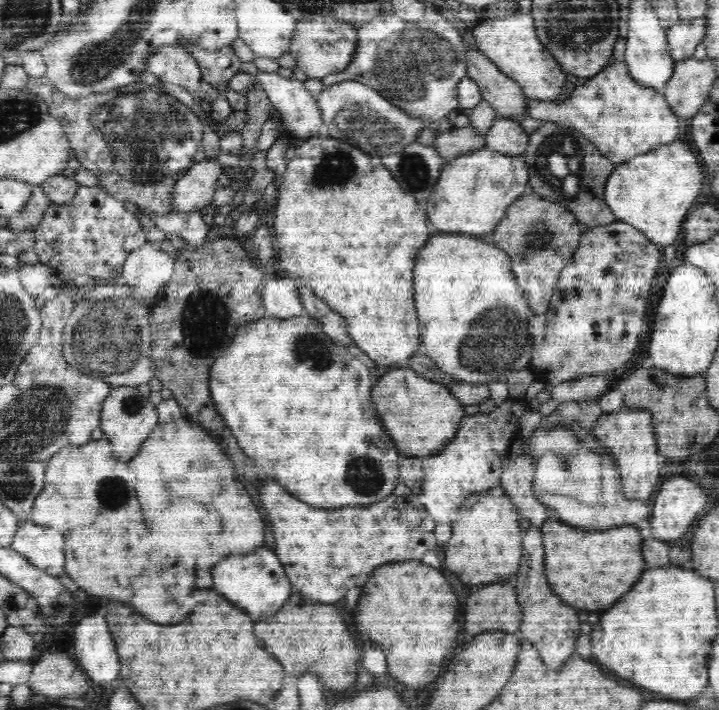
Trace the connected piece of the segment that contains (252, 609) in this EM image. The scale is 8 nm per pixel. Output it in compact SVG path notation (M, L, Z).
M266 546L250 554L232 556L224 562L218 562L212 570L212 578L214 578L214 588L222 596L226 596L226 600L230 600L232 604L244 608L250 614L250 618L274 616L292 594L292 584L284 574L280 559L272 548Z

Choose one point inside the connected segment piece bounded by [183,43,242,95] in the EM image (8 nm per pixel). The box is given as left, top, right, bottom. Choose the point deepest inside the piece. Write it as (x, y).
(217, 67)

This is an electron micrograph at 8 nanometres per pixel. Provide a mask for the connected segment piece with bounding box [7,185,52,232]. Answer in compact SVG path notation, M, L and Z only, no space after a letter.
M32 185L26 204L24 204L20 212L16 212L16 214L9 217L8 228L11 228L14 232L35 231L40 227L51 203L50 197L44 193L42 185Z

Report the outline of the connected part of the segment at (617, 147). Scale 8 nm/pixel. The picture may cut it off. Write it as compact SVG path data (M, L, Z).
M624 62L604 67L588 84L578 86L578 90L560 104L558 101L530 100L527 115L534 120L570 124L615 164L679 140L679 116L670 109L665 96L634 82Z

